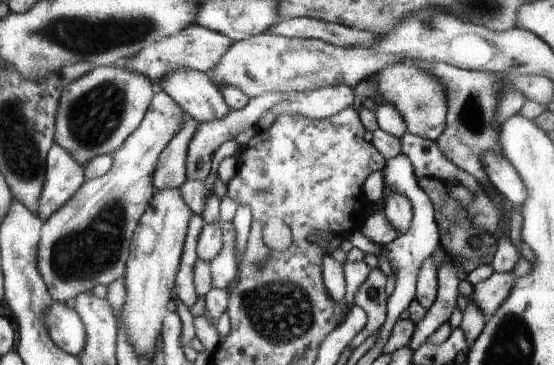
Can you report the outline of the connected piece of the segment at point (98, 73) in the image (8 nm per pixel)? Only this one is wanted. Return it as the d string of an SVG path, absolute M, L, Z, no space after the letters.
M120 64L92 68L90 72L80 74L62 90L54 140L58 142L58 146L68 150L82 166L88 166L98 156L114 154L142 124L154 92L156 88L146 76L134 74Z

